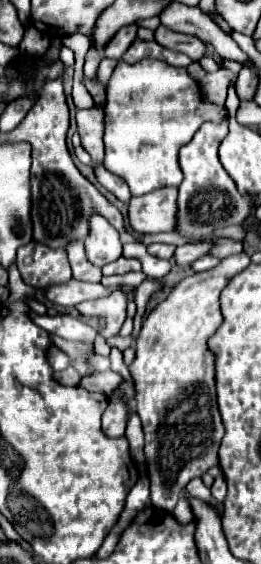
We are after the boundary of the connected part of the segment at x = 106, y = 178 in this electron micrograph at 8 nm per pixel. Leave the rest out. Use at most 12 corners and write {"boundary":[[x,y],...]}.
{"boundary":[[95,166],[95,178],[121,202],[129,202],[131,192],[125,180]]}

